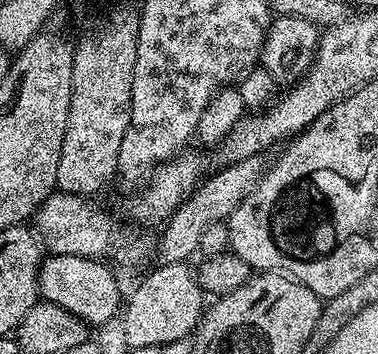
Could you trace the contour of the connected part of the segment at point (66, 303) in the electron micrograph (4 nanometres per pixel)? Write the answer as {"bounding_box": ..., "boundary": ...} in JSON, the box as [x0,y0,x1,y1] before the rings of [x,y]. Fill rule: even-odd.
{"bounding_box":[39,254,122,326],"boundary":[[[55,254],[45,257],[39,272],[39,297],[43,301],[58,304],[72,315],[78,316],[90,326],[110,321],[122,306],[120,286],[107,267],[99,259]]]}

